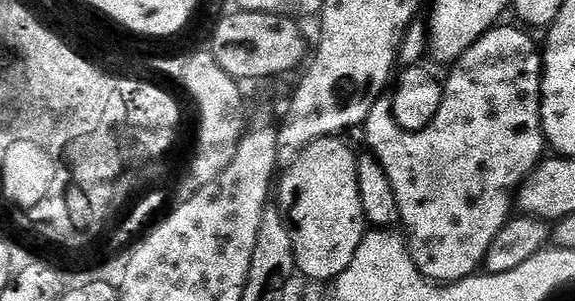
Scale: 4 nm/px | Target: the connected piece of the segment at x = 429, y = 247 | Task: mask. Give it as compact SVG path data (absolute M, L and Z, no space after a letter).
M496 25L485 36L477 40L459 57L459 61L450 67L451 75L447 82L442 83L443 96L441 107L438 108L437 115L430 121L425 129L406 130L397 124L393 116L391 99L387 96L381 96L373 104L369 116L365 119L361 127L361 133L367 137L366 148L369 154L376 158L385 168L385 176L389 176L389 184L393 184L393 196L397 196L397 208L399 209L399 221L402 229L407 229L405 241L411 251L413 264L423 273L424 278L436 284L450 284L460 282L466 278L472 277L482 267L485 256L489 252L489 244L493 244L497 232L505 228L505 224L511 221L513 217L513 192L518 191L519 185L529 177L536 166L543 161L545 157L545 139L543 137L543 121L540 114L540 101L543 98L541 84L543 83L543 51L540 43L534 42L530 38L526 29L515 26Z

